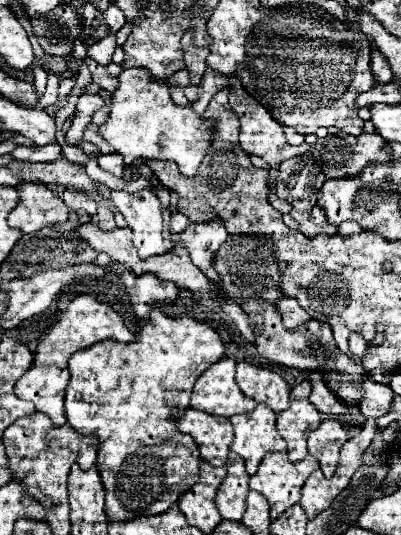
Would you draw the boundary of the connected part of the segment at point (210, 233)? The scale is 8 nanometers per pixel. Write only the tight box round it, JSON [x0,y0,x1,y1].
[176,218,228,280]

